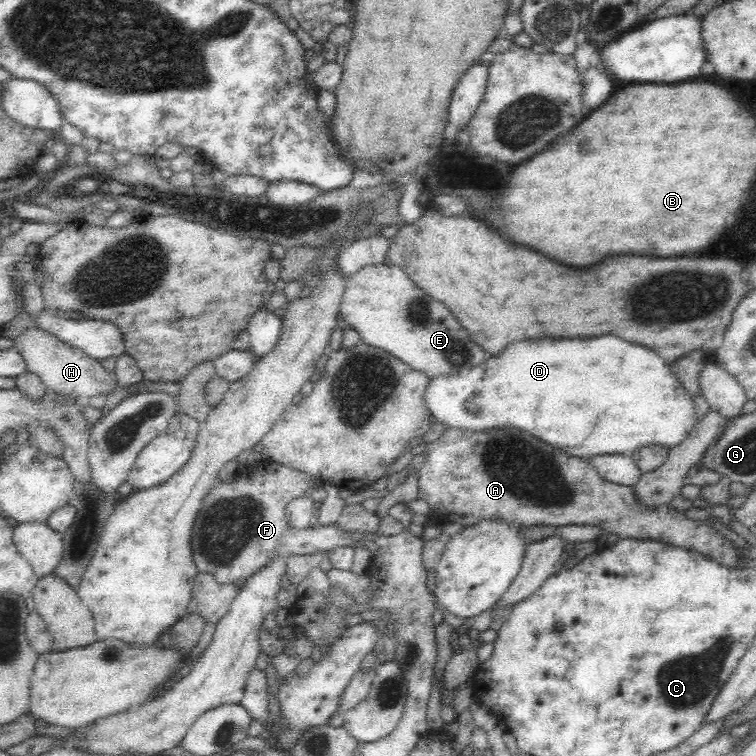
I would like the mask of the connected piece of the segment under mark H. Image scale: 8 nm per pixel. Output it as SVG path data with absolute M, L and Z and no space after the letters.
M36 324L16 334L12 338L12 344L24 358L27 371L37 374L42 382L56 393L92 398L98 395L108 395L120 387L113 373L107 372L100 362Z

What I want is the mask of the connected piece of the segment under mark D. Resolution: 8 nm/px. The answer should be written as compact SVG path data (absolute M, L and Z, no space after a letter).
M618 336L594 338L524 338L510 342L498 356L472 366L468 372L432 377L424 404L436 423L466 433L498 428L518 428L554 448L578 458L631 453L639 446L674 446L694 428L693 397L676 380L668 364L650 348L620 340Z

